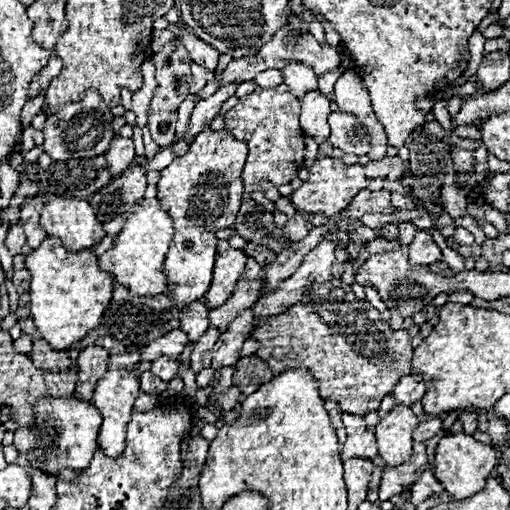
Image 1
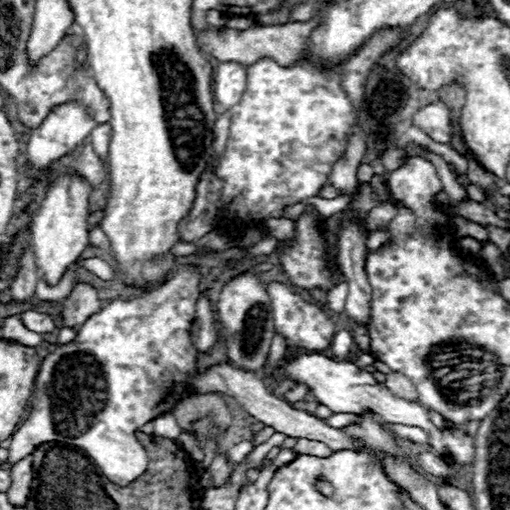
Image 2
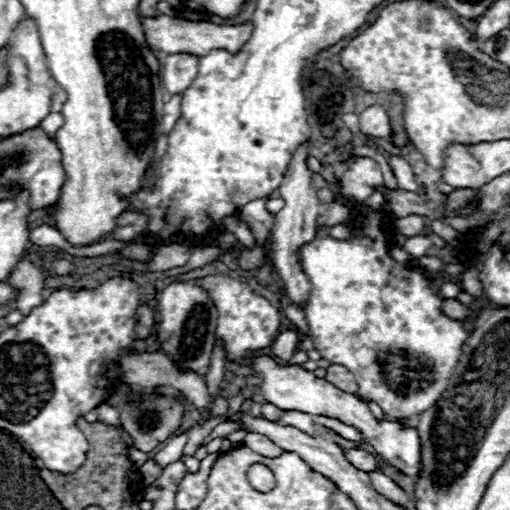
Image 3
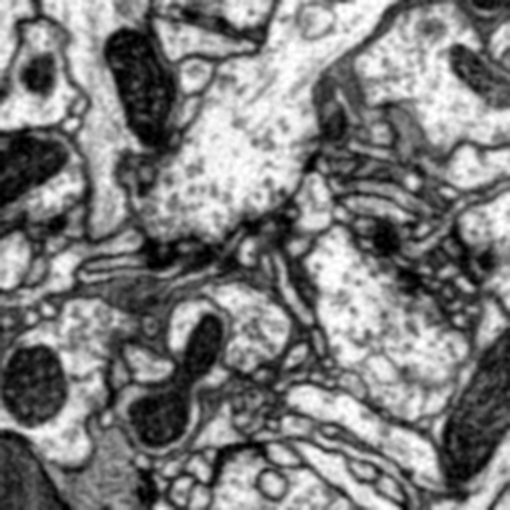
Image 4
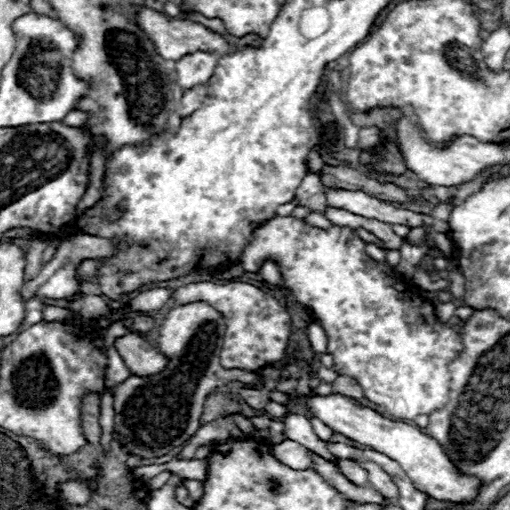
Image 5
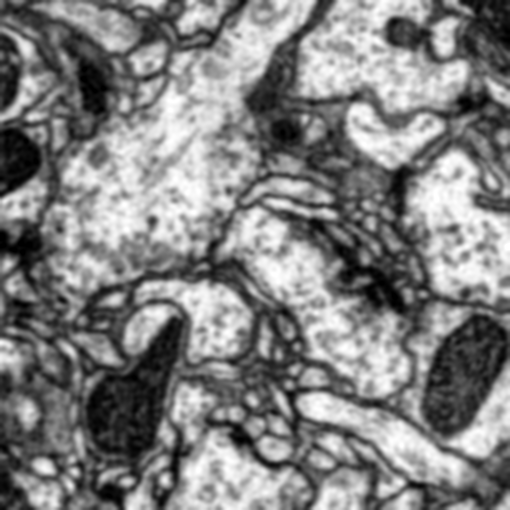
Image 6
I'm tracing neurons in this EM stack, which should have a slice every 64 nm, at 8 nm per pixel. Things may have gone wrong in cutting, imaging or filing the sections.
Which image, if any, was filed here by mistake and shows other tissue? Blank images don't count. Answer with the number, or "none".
1

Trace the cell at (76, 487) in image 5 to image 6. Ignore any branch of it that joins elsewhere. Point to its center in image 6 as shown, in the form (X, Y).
(45, 496)

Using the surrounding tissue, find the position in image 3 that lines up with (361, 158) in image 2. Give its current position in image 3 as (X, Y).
(310, 155)

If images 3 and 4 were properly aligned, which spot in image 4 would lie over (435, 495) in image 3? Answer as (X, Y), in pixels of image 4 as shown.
(447, 505)

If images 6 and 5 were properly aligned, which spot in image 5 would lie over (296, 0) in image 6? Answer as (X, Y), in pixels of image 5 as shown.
(347, 12)

